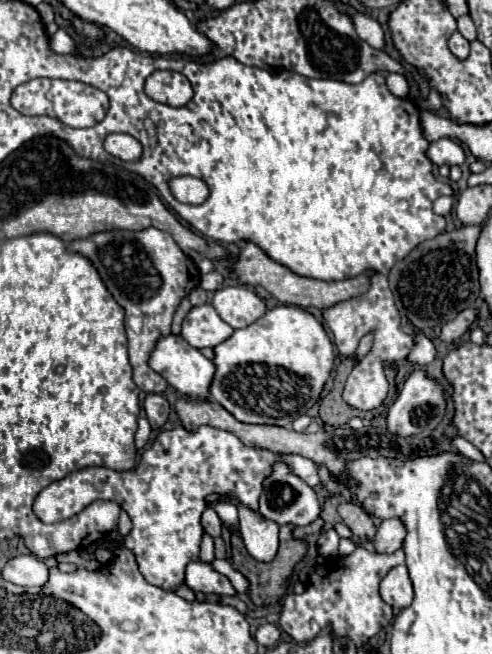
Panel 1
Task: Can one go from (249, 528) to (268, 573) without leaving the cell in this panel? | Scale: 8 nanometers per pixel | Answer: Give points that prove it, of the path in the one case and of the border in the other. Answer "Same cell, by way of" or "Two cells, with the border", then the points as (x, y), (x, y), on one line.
Two cells, with the border (238, 529), (248, 554), (258, 562), (270, 563), (278, 553), (279, 531), (281, 527)

